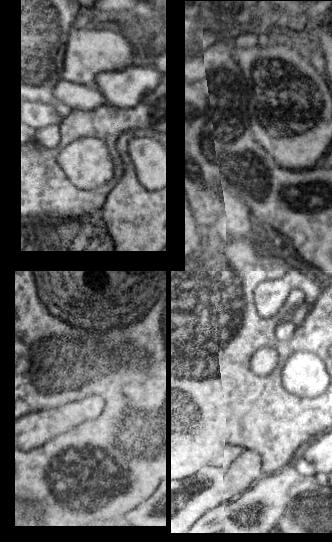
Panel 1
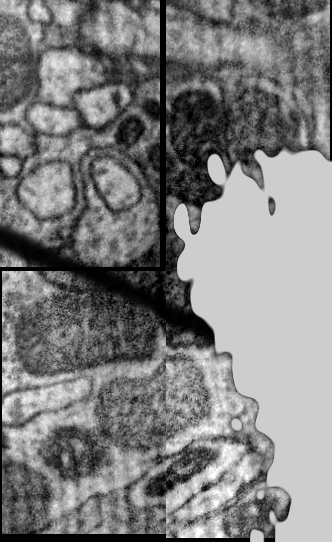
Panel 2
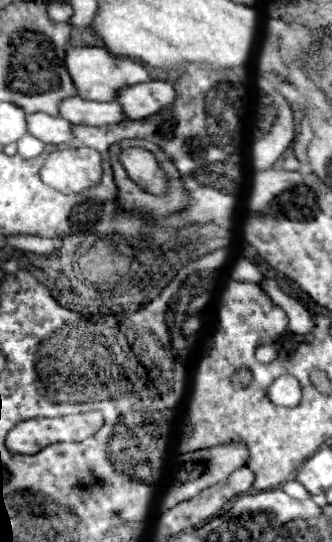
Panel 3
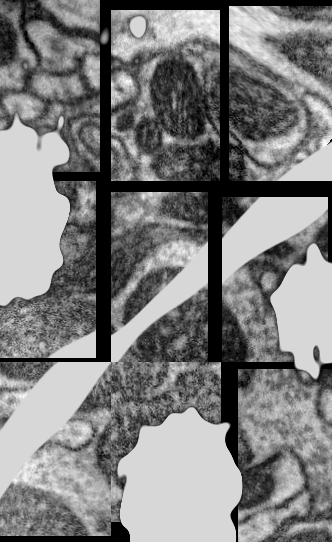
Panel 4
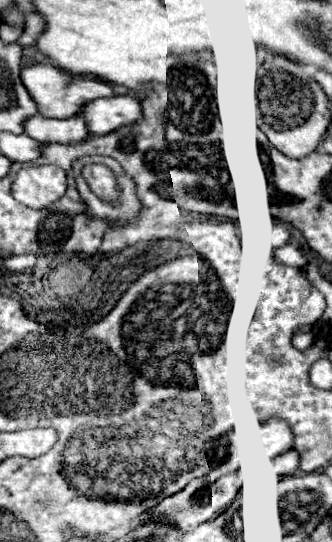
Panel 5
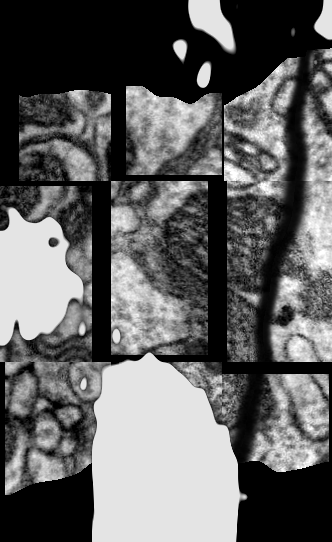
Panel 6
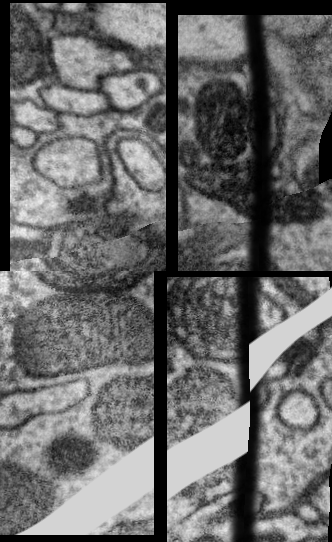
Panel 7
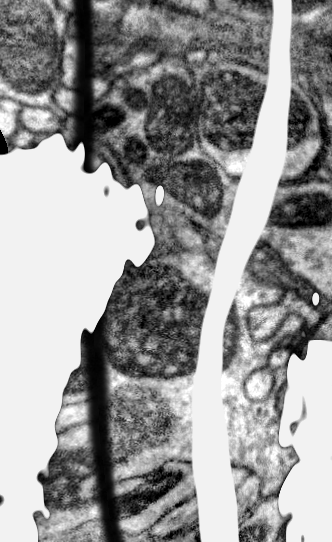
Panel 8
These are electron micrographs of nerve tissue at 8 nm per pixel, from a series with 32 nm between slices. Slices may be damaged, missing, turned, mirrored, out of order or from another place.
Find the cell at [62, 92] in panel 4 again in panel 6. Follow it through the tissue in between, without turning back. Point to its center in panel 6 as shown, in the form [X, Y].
[26, 389]

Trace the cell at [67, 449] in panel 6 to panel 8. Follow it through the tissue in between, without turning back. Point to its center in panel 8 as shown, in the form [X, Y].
[24, 138]

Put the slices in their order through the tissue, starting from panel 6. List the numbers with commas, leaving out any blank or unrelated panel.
6, 1, 8, 2, 7, 3, 5, 4

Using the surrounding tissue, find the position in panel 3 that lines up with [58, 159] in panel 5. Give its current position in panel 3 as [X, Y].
[95, 142]

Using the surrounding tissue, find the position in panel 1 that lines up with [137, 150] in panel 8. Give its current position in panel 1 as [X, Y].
[192, 163]

